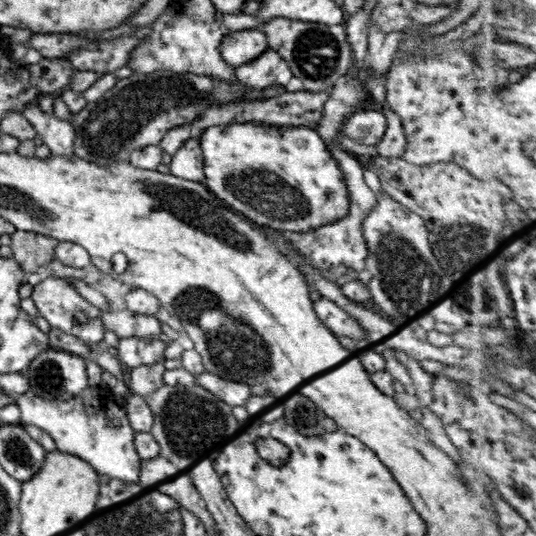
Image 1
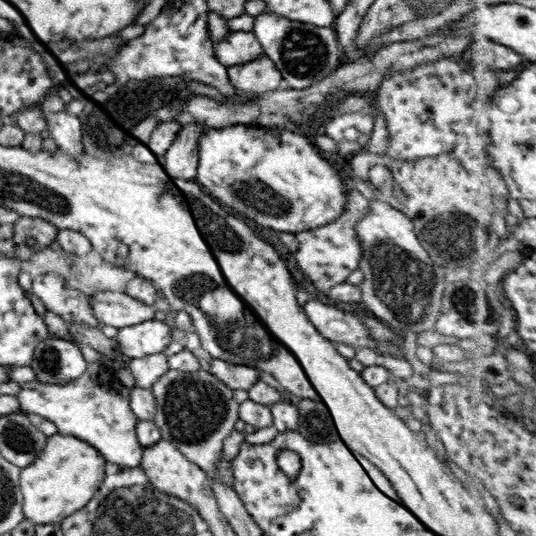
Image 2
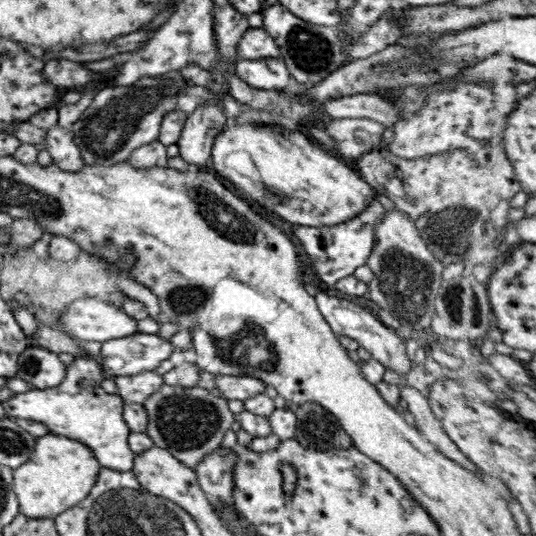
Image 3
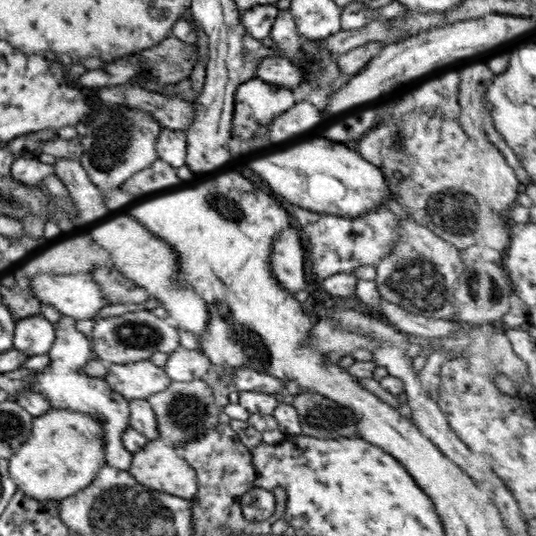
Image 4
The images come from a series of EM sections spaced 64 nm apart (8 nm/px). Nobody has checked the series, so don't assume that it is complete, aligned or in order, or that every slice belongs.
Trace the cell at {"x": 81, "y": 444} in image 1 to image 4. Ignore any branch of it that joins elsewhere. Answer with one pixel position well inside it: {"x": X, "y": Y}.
{"x": 64, "y": 385}

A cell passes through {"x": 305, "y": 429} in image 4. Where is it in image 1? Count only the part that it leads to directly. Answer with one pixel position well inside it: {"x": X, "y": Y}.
{"x": 301, "y": 413}

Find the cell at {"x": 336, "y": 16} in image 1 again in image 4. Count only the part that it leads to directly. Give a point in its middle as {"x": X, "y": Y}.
{"x": 316, "y": 15}

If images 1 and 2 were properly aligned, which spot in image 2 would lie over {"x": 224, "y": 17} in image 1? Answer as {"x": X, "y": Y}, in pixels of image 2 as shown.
{"x": 216, "y": 16}

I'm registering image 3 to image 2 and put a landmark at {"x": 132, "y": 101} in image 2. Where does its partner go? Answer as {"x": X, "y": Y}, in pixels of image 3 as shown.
{"x": 145, "y": 93}

